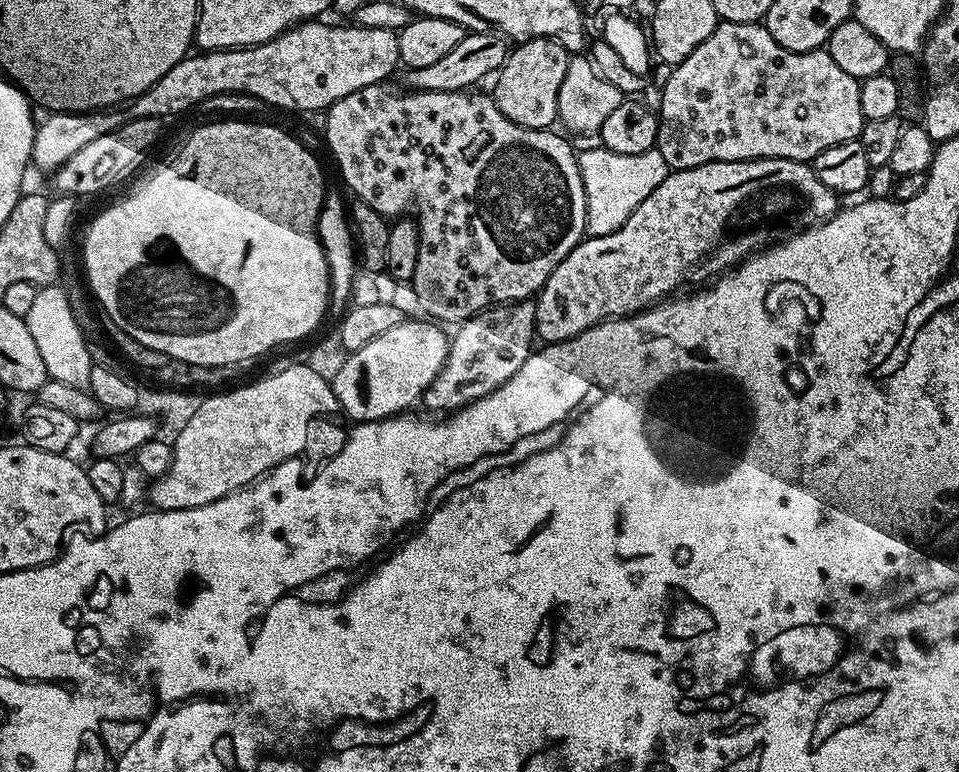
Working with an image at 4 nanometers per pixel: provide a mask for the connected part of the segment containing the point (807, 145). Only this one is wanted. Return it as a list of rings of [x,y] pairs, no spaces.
[[[760,22],[754,24],[717,23],[714,34],[710,34],[710,38],[706,38],[706,42],[702,42],[702,46],[698,46],[698,50],[694,50],[694,54],[690,54],[681,64],[673,67],[669,80],[662,85],[659,91],[660,125],[655,148],[662,154],[662,158],[666,158],[668,167],[672,170],[693,168],[710,162],[738,162],[739,160],[765,160],[766,158],[810,162],[818,154],[822,154],[822,150],[826,150],[826,146],[838,146],[838,142],[850,142],[857,139],[865,122],[862,114],[860,81],[855,80],[850,74],[846,74],[846,70],[840,69],[826,50],[791,52],[778,46],[778,42],[774,42],[774,38],[770,38],[770,34]]]

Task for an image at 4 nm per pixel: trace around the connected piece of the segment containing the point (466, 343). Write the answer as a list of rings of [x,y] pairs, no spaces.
[[[532,300],[496,304],[463,320],[451,333],[446,362],[436,380],[424,391],[422,404],[428,408],[459,410],[482,398],[489,389],[510,382],[522,370],[522,362],[532,355],[532,340],[536,339],[536,306]]]

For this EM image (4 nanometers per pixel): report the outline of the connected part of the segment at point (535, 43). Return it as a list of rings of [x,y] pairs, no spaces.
[[[534,38],[517,43],[495,73],[496,85],[490,88],[498,110],[502,110],[510,122],[518,122],[518,126],[551,129],[558,120],[558,92],[562,90],[562,78],[566,78],[569,59],[568,49],[557,40]]]

